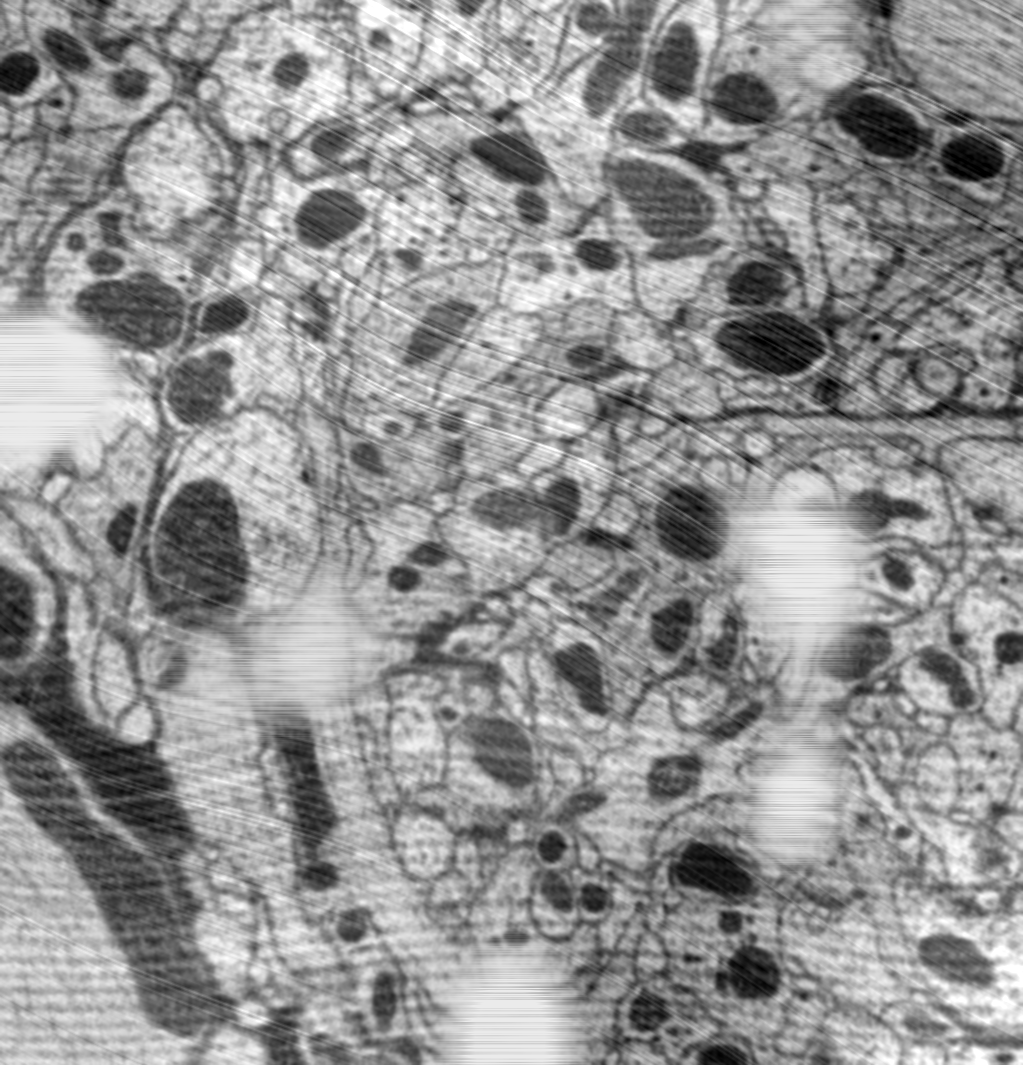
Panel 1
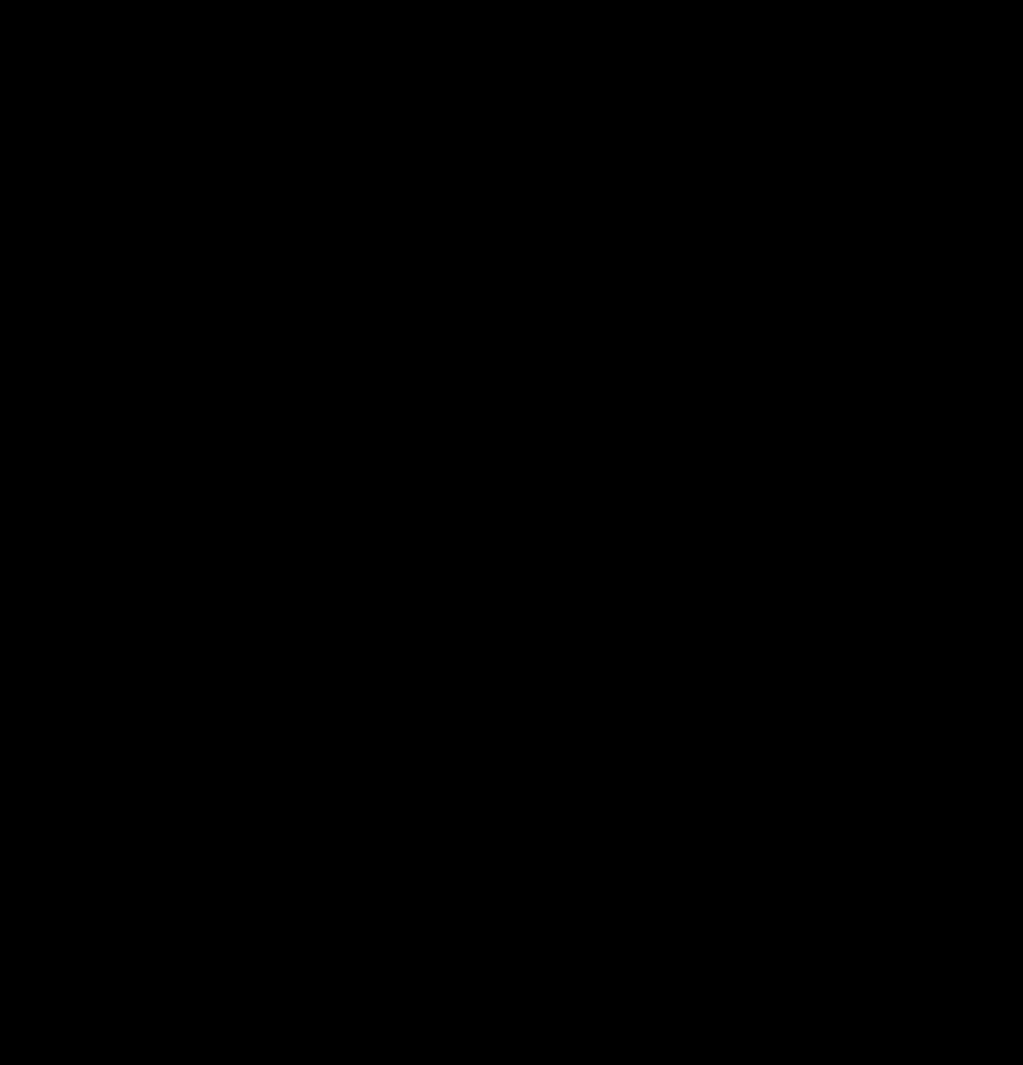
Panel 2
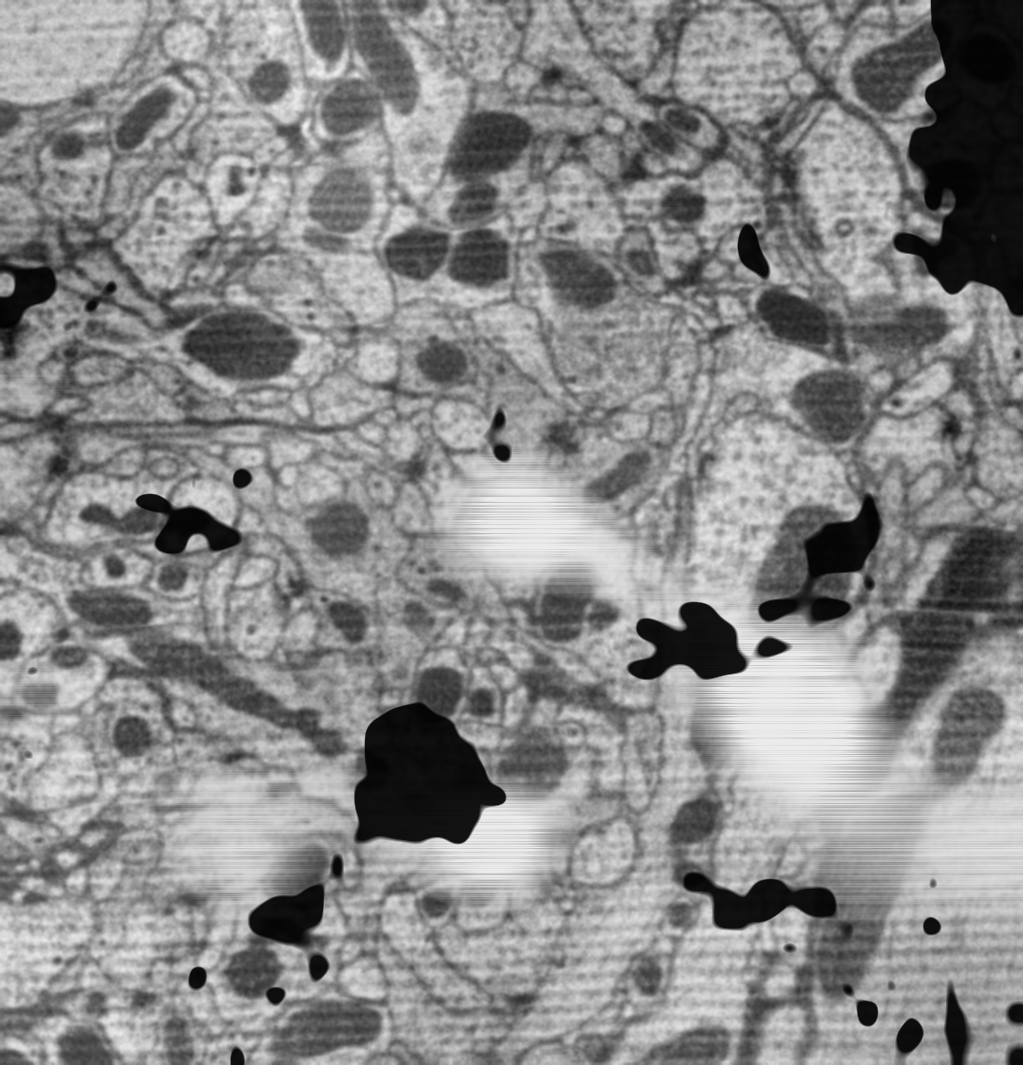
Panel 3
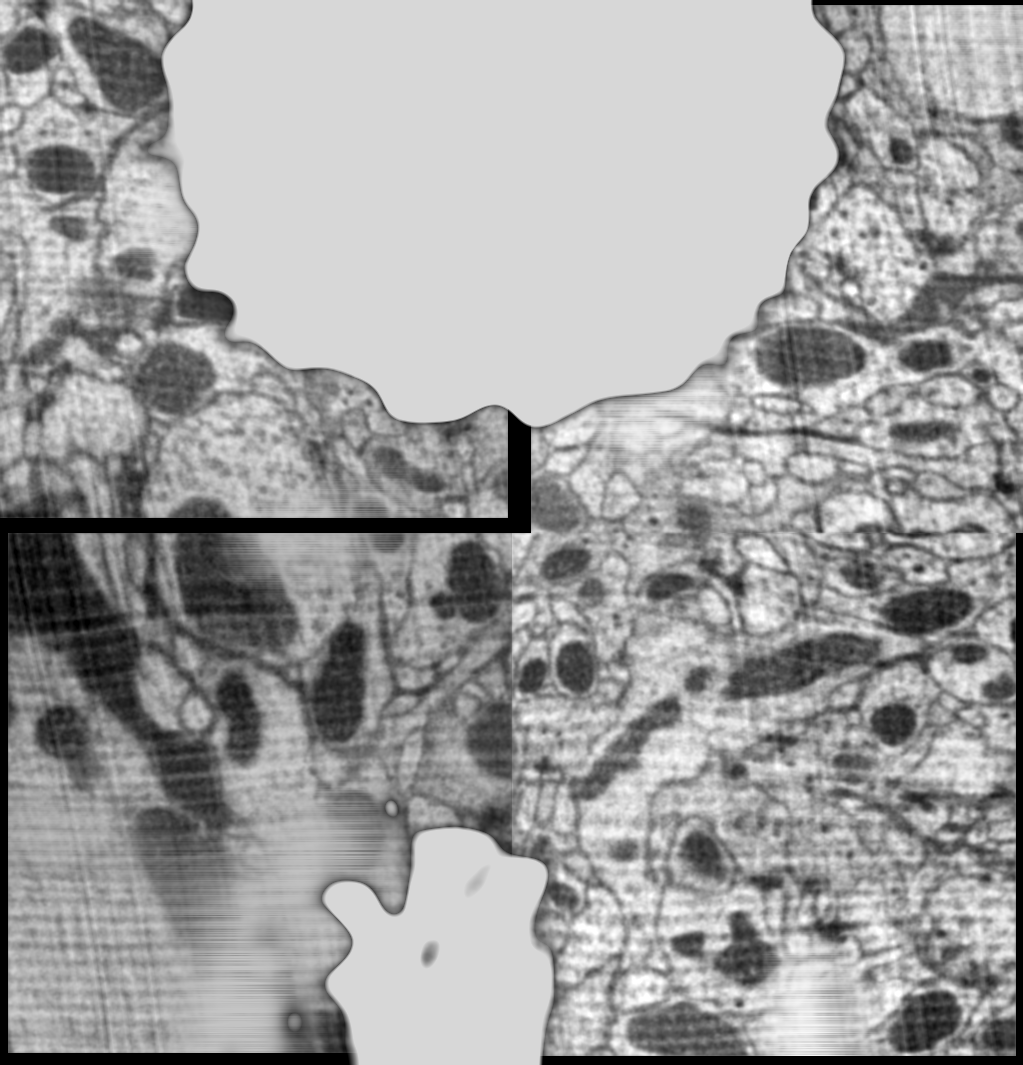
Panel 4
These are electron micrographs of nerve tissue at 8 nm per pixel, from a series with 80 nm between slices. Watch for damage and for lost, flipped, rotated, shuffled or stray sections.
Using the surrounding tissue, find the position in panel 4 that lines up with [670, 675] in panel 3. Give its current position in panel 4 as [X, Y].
[378, 666]

